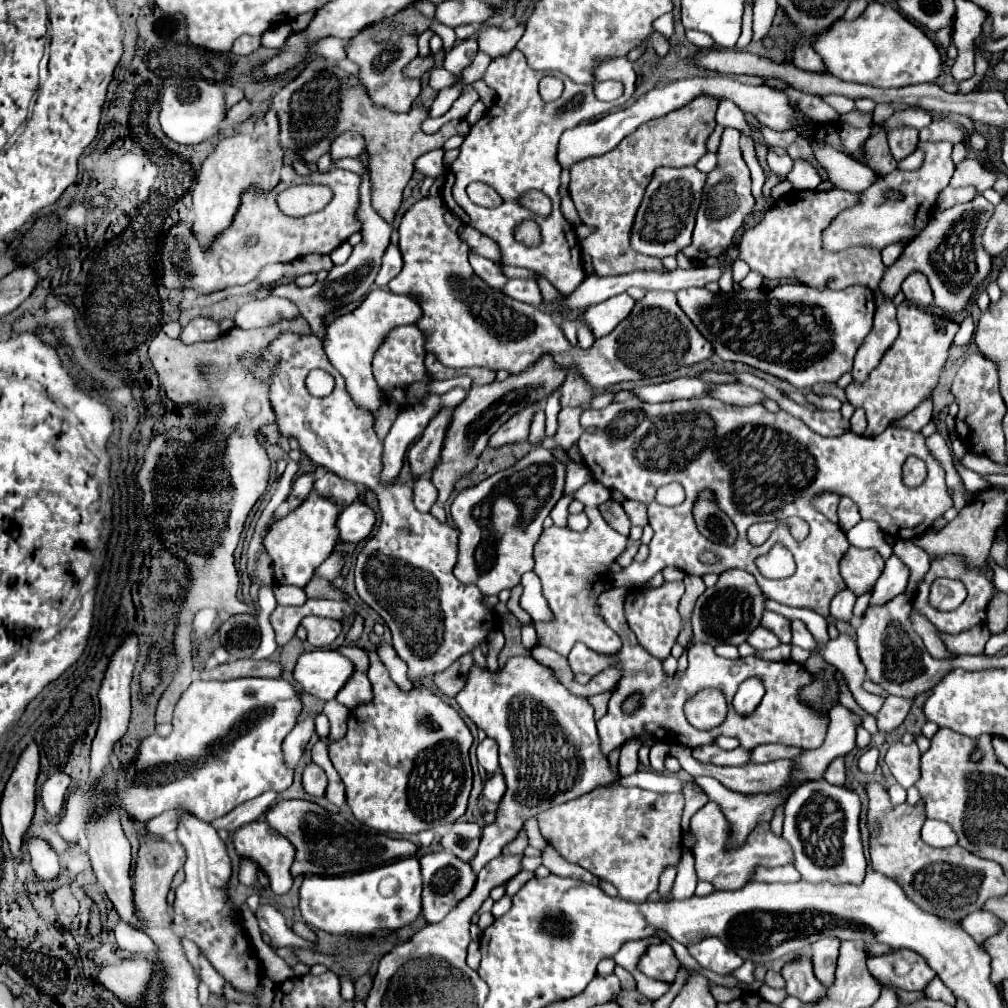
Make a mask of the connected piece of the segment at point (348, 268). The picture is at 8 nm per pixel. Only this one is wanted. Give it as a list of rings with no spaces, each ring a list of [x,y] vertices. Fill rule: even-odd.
[[[368,176],[362,178],[362,186],[360,186],[360,210],[358,210],[358,218],[362,222],[362,236],[364,236],[364,240],[358,246],[354,246],[354,252],[352,252],[352,256],[348,258],[346,264],[334,266],[328,272],[326,280],[322,280],[322,282],[318,280],[310,288],[300,288],[294,282],[286,282],[286,284],[278,284],[278,286],[274,286],[270,290],[272,296],[288,298],[290,302],[294,302],[300,308],[300,314],[310,324],[312,334],[316,334],[316,338],[320,338],[322,342],[324,342],[324,330],[326,330],[326,324],[324,324],[326,314],[338,310],[340,306],[344,306],[348,302],[360,300],[362,296],[368,294],[368,290],[374,284],[374,278],[376,278],[376,274],[380,270],[382,254],[384,254],[384,250],[390,244],[392,226],[384,218],[380,218],[380,214],[372,208],[372,202],[370,202],[370,180],[368,180]]]

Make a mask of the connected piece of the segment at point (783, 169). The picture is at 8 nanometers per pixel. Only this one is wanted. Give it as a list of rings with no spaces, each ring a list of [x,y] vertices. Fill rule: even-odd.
[[[770,152],[766,156],[766,160],[768,160],[768,166],[774,168],[772,172],[782,174],[782,176],[786,176],[792,170],[792,164],[794,164],[790,156],[778,156],[778,154],[770,154]]]

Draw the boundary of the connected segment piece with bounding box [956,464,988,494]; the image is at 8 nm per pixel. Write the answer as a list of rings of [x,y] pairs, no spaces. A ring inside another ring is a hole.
[[[956,464],[956,468],[958,468],[958,474],[962,476],[962,480],[964,480],[966,488],[968,488],[972,494],[988,488],[988,482],[984,482],[984,480],[982,480],[982,476],[980,476],[980,474],[976,474],[974,470],[970,470],[970,468],[964,468],[962,464]]]

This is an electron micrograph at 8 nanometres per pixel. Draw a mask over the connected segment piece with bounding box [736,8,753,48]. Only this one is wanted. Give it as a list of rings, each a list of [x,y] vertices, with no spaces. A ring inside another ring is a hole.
[[[748,8],[742,18],[742,31],[736,46],[739,48],[747,46],[752,40],[752,34],[752,8]]]

